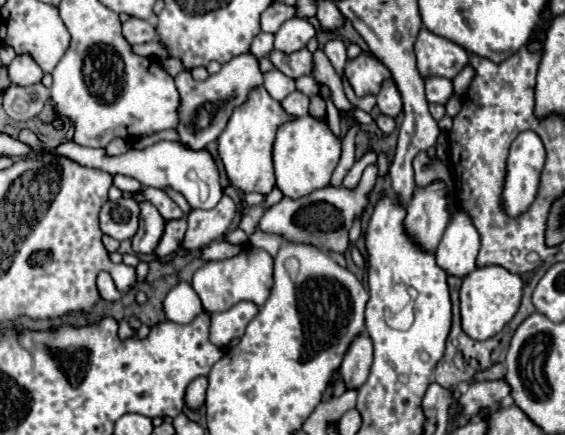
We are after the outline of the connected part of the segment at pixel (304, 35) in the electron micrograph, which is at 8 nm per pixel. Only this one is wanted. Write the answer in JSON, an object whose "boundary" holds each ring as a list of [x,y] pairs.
{"boundary":[[[300,17],[288,19],[286,23],[282,23],[282,27],[274,35],[274,49],[284,51],[284,53],[298,51],[306,47],[306,43],[314,35],[316,35],[316,29],[312,27],[308,19],[300,19]]]}

